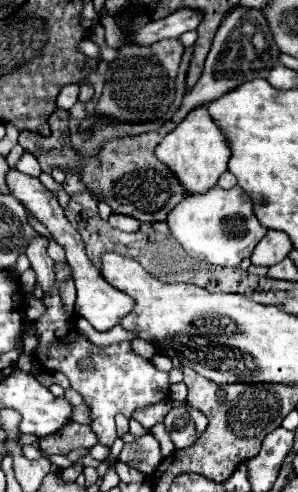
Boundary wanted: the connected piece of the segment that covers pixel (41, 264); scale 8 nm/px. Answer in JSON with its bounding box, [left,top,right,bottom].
[26,236,54,292]

